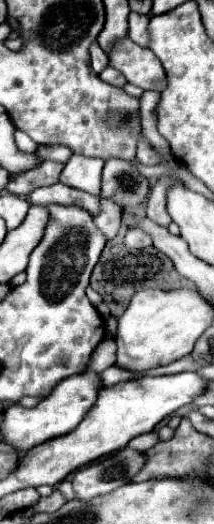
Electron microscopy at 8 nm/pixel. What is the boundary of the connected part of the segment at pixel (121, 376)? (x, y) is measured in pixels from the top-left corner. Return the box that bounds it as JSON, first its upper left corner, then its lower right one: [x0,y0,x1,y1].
[99,366,133,386]

